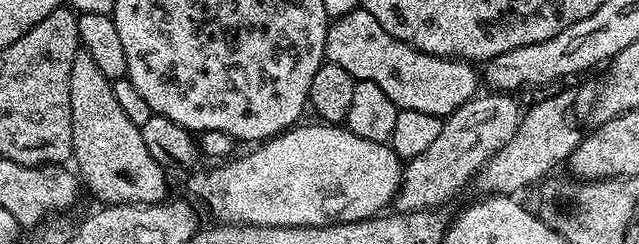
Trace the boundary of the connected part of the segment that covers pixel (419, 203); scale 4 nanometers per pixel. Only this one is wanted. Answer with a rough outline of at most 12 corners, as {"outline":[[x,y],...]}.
{"outline":[[495,91],[446,118],[402,169],[399,208],[439,210],[518,131]]}

